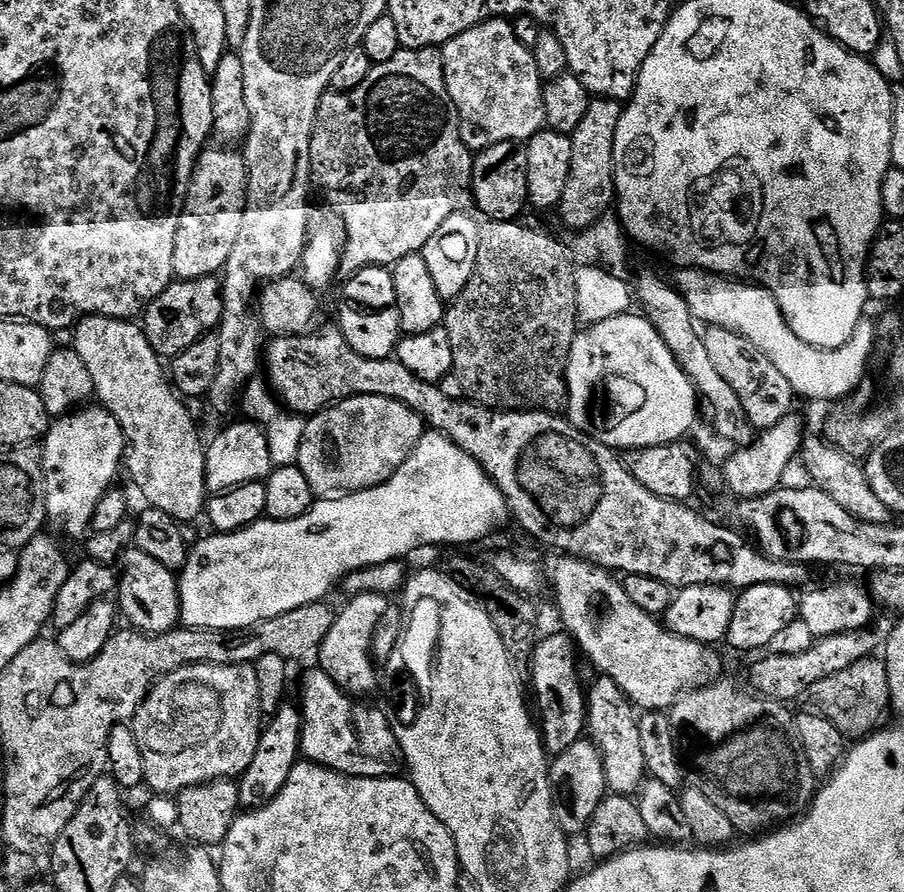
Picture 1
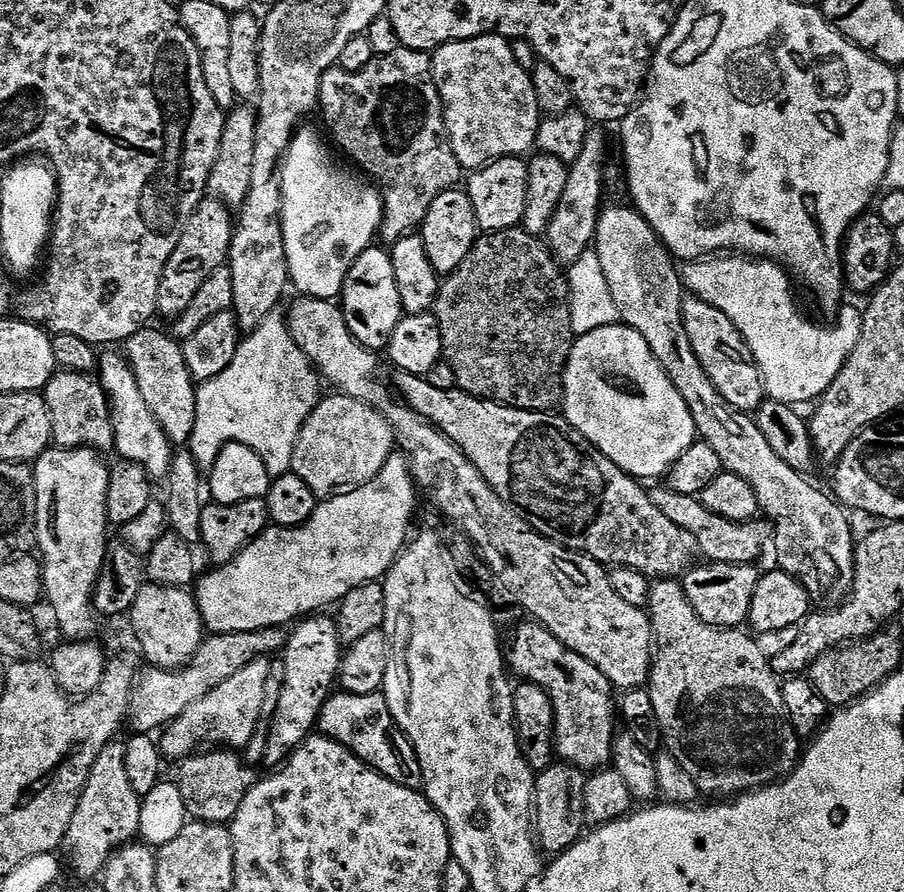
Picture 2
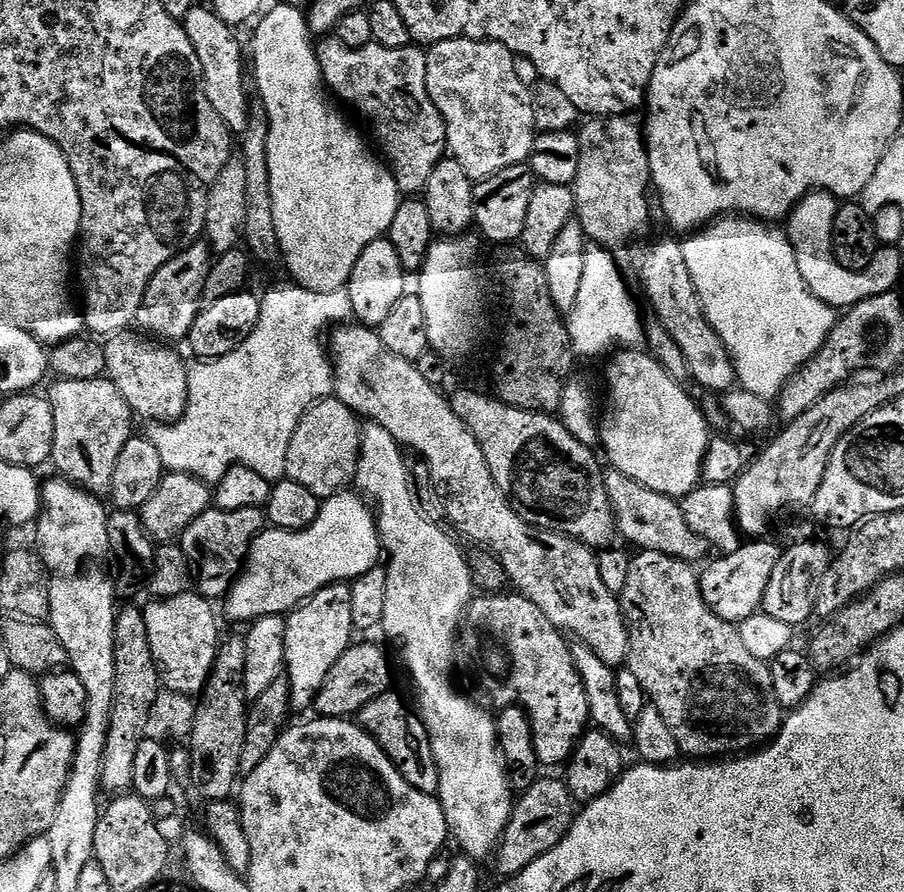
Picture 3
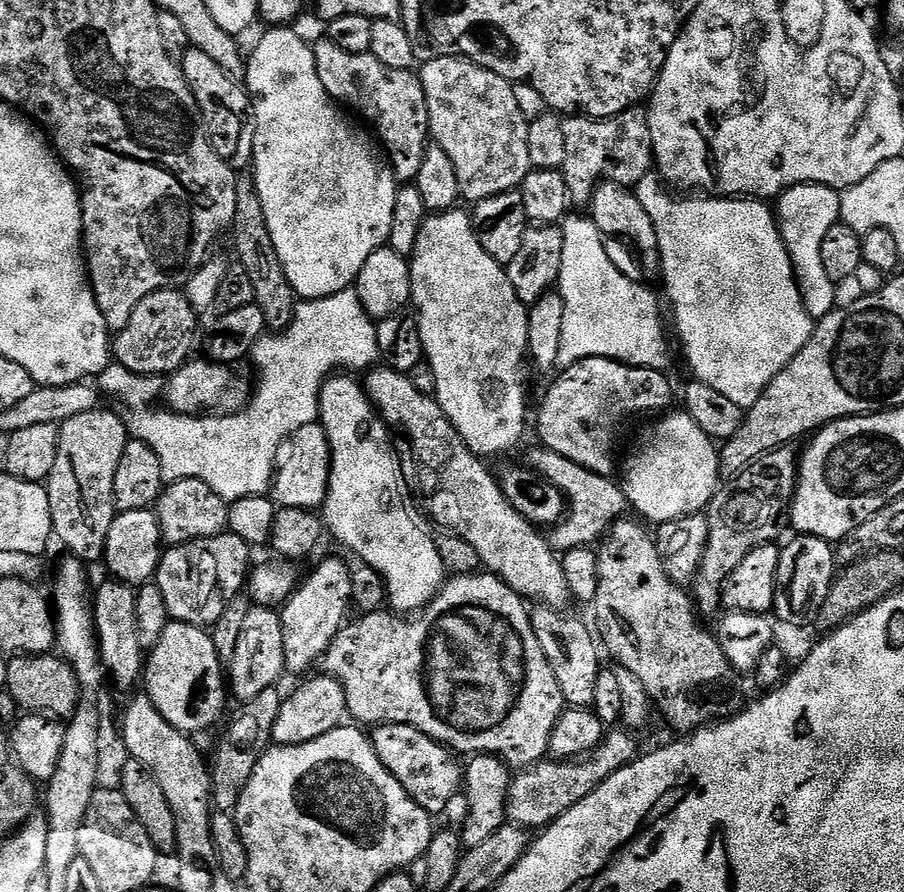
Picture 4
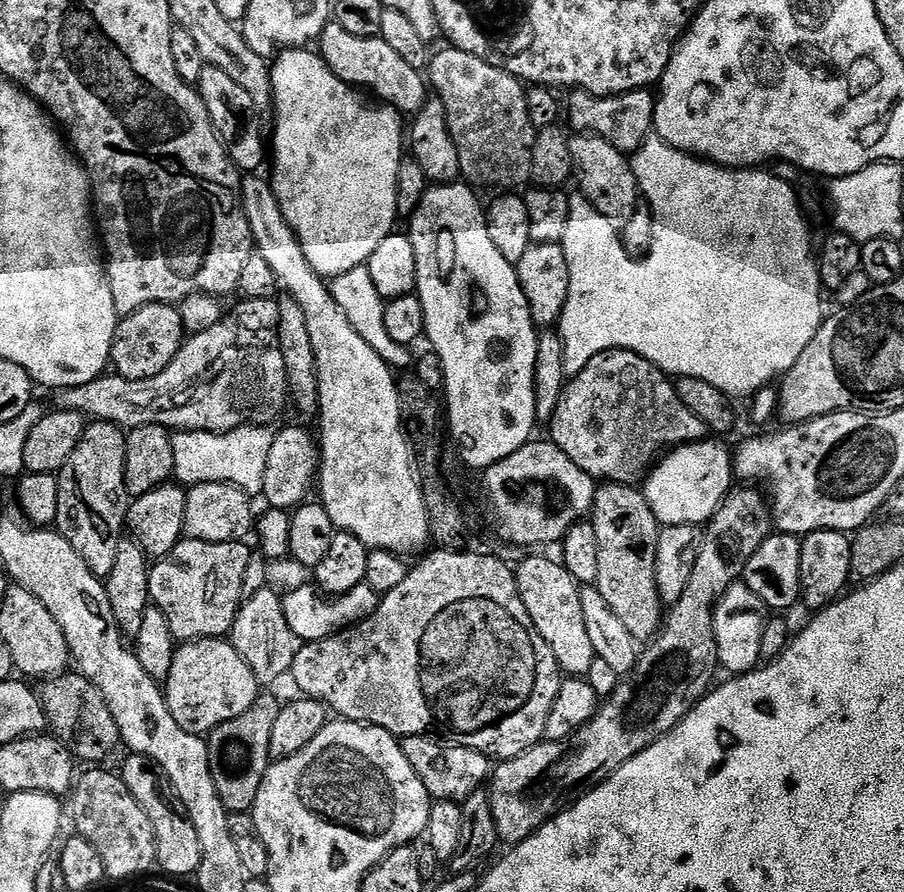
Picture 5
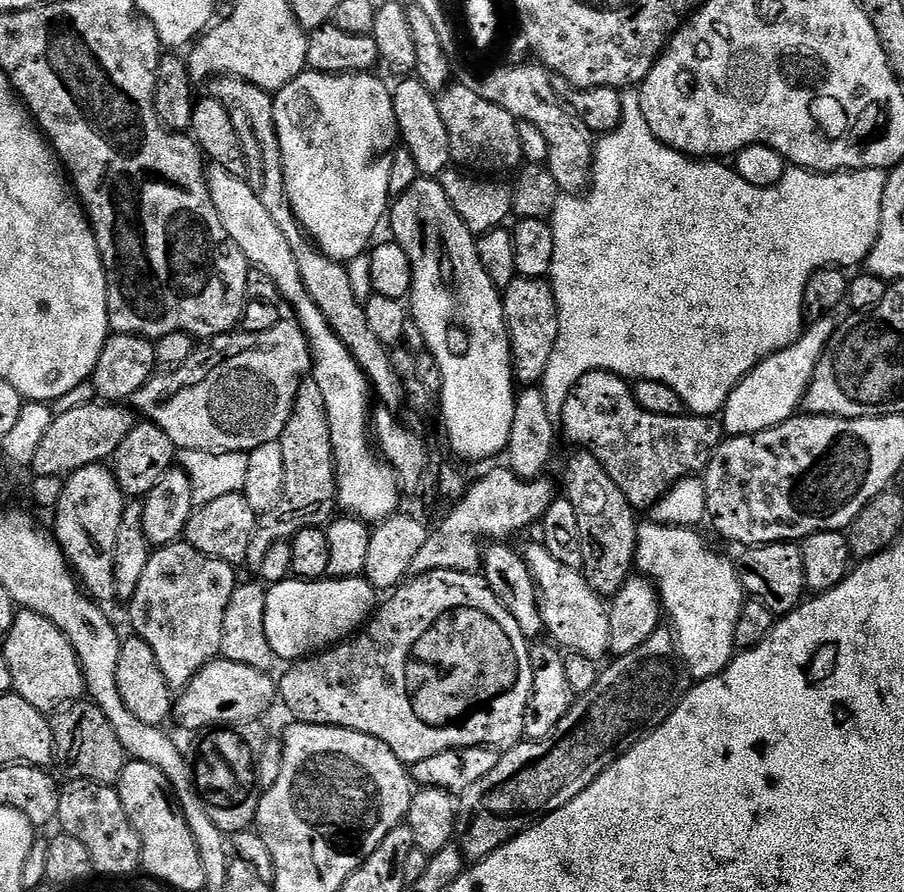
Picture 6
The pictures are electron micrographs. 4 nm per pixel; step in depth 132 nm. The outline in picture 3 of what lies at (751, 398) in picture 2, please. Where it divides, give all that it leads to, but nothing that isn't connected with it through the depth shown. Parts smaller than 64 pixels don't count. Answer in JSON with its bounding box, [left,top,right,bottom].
[636,240,737,393]

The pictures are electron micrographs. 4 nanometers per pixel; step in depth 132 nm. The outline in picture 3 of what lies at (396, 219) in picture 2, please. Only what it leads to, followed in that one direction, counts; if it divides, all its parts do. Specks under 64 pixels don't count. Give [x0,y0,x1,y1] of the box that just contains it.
[319,42,448,194]

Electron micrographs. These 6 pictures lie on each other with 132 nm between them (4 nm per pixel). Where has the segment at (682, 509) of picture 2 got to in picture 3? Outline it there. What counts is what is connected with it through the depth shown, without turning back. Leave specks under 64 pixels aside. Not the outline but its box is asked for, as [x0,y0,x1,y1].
[604,470,710,563]

